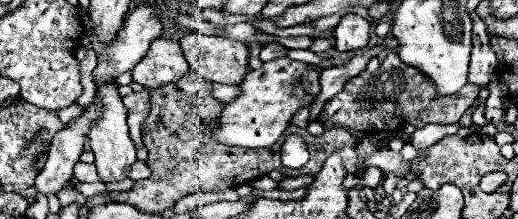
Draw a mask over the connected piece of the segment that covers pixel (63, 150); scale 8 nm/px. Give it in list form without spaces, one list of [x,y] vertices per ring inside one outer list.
[[[92,102],[90,108],[84,112],[84,116],[80,116],[70,126],[54,134],[48,160],[42,172],[34,180],[36,192],[50,196],[50,194],[58,194],[66,186],[66,182],[72,178],[74,164],[84,152],[90,124],[98,118],[98,114],[100,114],[100,106]]]

